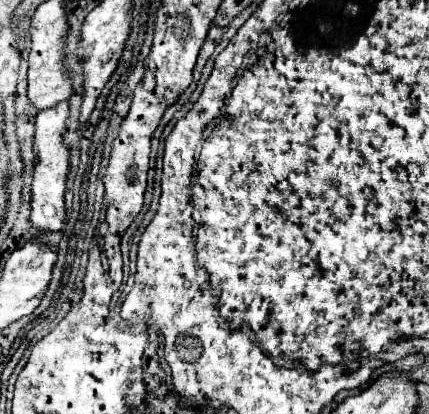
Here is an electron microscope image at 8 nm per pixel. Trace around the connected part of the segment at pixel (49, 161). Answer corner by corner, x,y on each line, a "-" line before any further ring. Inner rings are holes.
68,100
60,102
52,110
44,110
36,116
36,134
34,134
34,174
32,174
32,192
30,192
30,224
38,232
56,232
64,222
64,188
68,174
68,148
62,144
62,132
68,118

